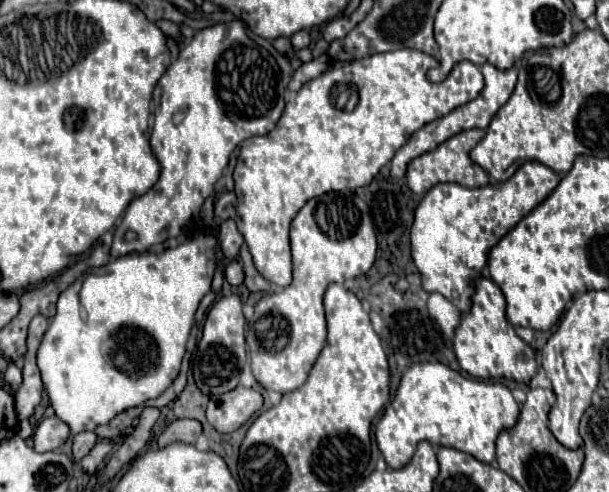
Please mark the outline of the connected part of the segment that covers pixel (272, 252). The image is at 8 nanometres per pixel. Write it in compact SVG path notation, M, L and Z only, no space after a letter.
M405 47L368 55L344 67L330 69L320 77L308 81L296 93L296 97L286 103L280 121L268 135L250 137L242 143L234 169L234 193L238 199L236 225L248 243L258 273L264 279L282 287L292 281L288 231L294 215L310 197L318 197L328 191L340 192L368 185L376 177L376 173L394 157L398 147L402 147L410 139L414 131L442 115L448 115L452 109L480 95L484 87L484 77L478 65L470 61L460 61L442 83L430 83L426 79L426 71L438 64L435 57Z

